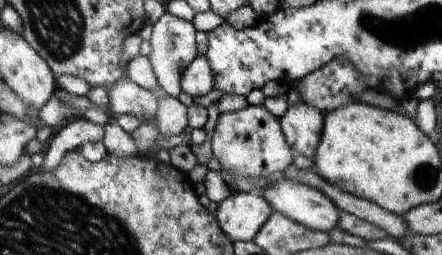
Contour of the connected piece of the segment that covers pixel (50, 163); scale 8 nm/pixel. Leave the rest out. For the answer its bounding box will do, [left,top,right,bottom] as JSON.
[42,116,108,172]

